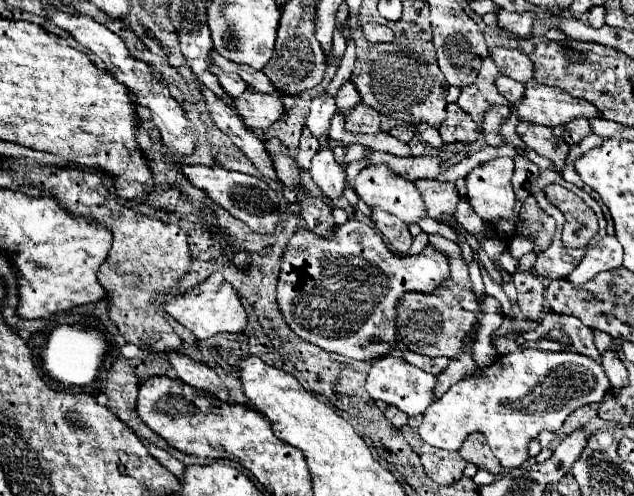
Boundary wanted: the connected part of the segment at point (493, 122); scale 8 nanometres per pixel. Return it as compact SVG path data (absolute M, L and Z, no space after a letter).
M494 105L492 109L486 111L486 117L484 117L484 135L486 135L486 143L488 145L504 145L504 137L500 137L500 127L502 123L508 119L510 115L510 109L504 107L504 105Z

